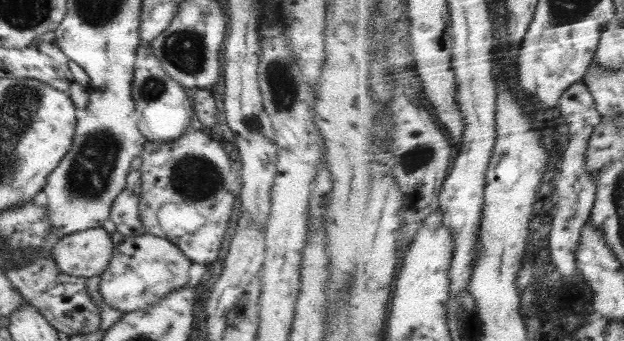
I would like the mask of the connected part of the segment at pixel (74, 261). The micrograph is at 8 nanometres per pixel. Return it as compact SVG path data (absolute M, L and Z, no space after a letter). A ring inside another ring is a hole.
M96 227L73 232L72 234L62 234L60 240L48 251L51 251L60 272L88 278L106 273L106 268L111 261L115 246L116 244L112 241L110 233L103 227Z

